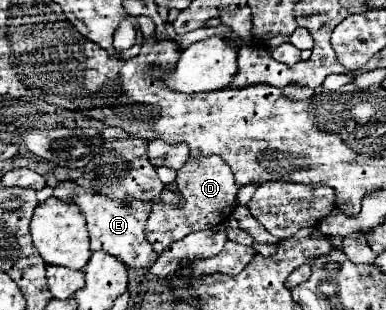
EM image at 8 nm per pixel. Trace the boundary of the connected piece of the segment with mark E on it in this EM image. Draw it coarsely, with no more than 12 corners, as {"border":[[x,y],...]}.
{"border":[[75,188],[91,250],[151,266],[143,236],[153,202]]}

